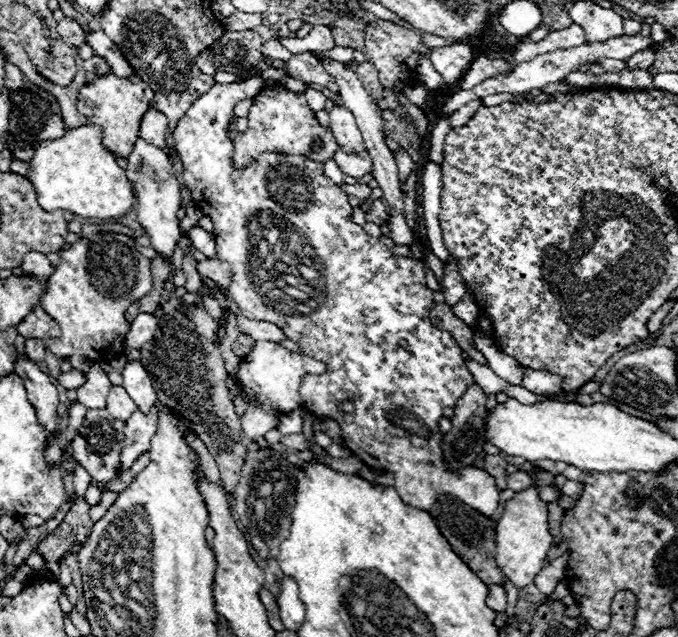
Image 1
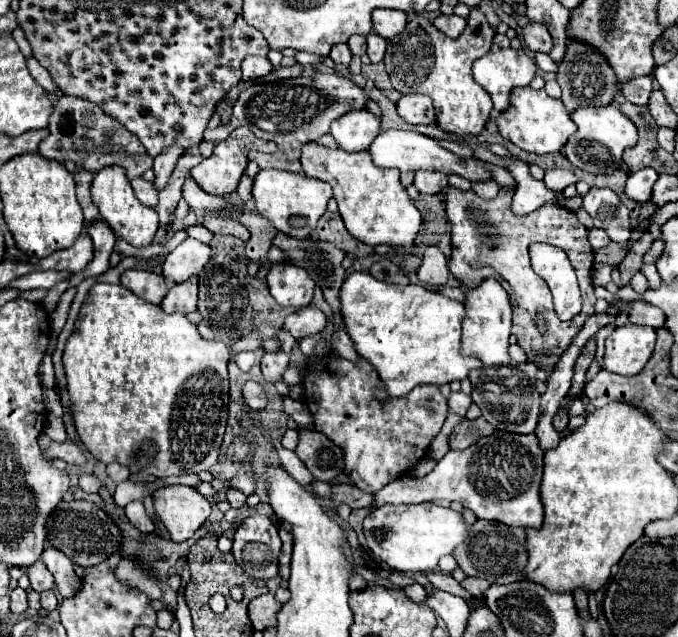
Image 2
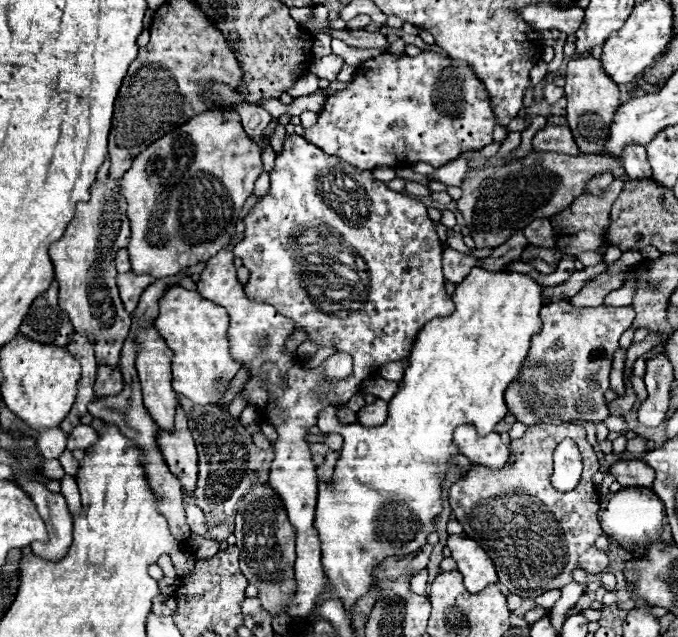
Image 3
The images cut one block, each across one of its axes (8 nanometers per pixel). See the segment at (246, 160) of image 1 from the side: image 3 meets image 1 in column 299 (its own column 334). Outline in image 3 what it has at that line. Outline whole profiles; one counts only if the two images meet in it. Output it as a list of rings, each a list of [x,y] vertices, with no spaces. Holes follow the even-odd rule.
[[[422,52],[418,56],[382,54],[364,60],[346,88],[328,96],[316,124],[304,130],[304,138],[326,154],[338,156],[360,170],[380,166],[408,168],[414,162],[428,162],[440,168],[466,150],[480,150],[490,144],[494,126],[496,120],[490,110],[488,92],[468,64],[442,58],[434,52]]]

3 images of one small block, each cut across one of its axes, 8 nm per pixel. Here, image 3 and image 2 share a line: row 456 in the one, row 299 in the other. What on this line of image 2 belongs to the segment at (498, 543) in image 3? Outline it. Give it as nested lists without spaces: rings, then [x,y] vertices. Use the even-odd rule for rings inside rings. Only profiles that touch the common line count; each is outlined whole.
[[[452,186],[444,188],[446,196],[446,212],[448,220],[452,224],[452,256],[450,256],[450,274],[464,284],[466,288],[480,286],[484,278],[496,278],[504,290],[510,296],[510,304],[514,310],[514,334],[518,336],[518,346],[526,352],[528,362],[536,364],[540,370],[544,370],[548,376],[552,374],[556,362],[560,360],[562,352],[568,348],[572,338],[580,332],[586,318],[592,316],[596,296],[592,286],[592,266],[594,266],[594,250],[588,242],[588,230],[578,222],[576,214],[572,210],[546,204],[538,210],[534,210],[528,216],[514,216],[512,214],[512,190],[500,190],[500,194],[494,200],[482,200],[478,194],[464,192]],[[532,242],[548,242],[552,246],[560,246],[578,276],[580,290],[582,290],[582,312],[570,320],[562,322],[558,320],[554,306],[552,306],[552,294],[544,280],[540,280],[528,258],[528,246]],[[544,316],[550,322],[550,338],[542,338],[536,330],[534,318]]]

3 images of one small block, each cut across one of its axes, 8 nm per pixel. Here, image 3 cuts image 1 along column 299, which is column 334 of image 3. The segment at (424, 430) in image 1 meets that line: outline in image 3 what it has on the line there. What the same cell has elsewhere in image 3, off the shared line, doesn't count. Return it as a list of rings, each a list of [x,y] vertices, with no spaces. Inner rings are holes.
[[[286,134],[282,152],[276,154],[274,168],[270,170],[270,190],[268,190],[266,196],[262,196],[262,198],[256,200],[256,206],[244,218],[244,226],[246,226],[244,238],[234,246],[232,252],[234,252],[234,256],[242,258],[244,266],[250,270],[250,280],[244,286],[246,294],[250,298],[254,298],[254,300],[270,302],[280,314],[292,318],[296,326],[304,326],[306,332],[308,332],[308,338],[314,340],[314,342],[318,342],[320,346],[332,346],[332,344],[336,344],[334,346],[336,350],[352,354],[352,358],[354,358],[354,372],[352,372],[352,376],[348,380],[338,382],[338,386],[334,390],[344,402],[348,402],[354,394],[358,394],[362,380],[368,378],[370,374],[374,374],[382,364],[404,358],[408,354],[408,350],[410,350],[412,338],[418,334],[418,330],[428,320],[454,312],[454,302],[446,294],[444,274],[440,270],[444,246],[442,246],[440,238],[434,232],[434,224],[432,224],[432,220],[426,214],[426,206],[420,200],[414,200],[410,196],[404,196],[400,192],[390,190],[384,182],[376,180],[372,176],[372,172],[368,172],[368,170],[356,170],[354,166],[348,166],[348,162],[344,162],[344,160],[340,160],[336,156],[324,154],[318,146],[312,146],[306,138],[302,138],[298,134]]]

